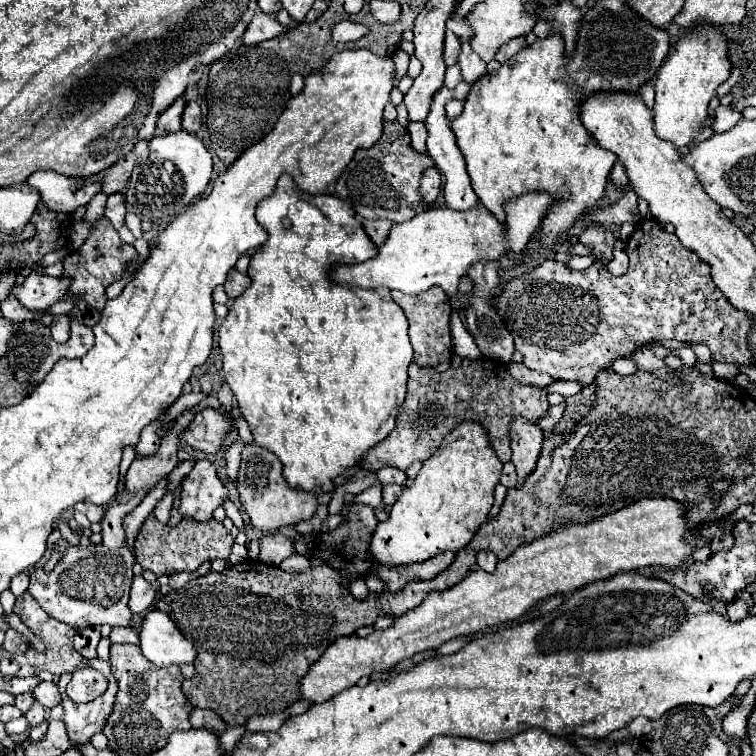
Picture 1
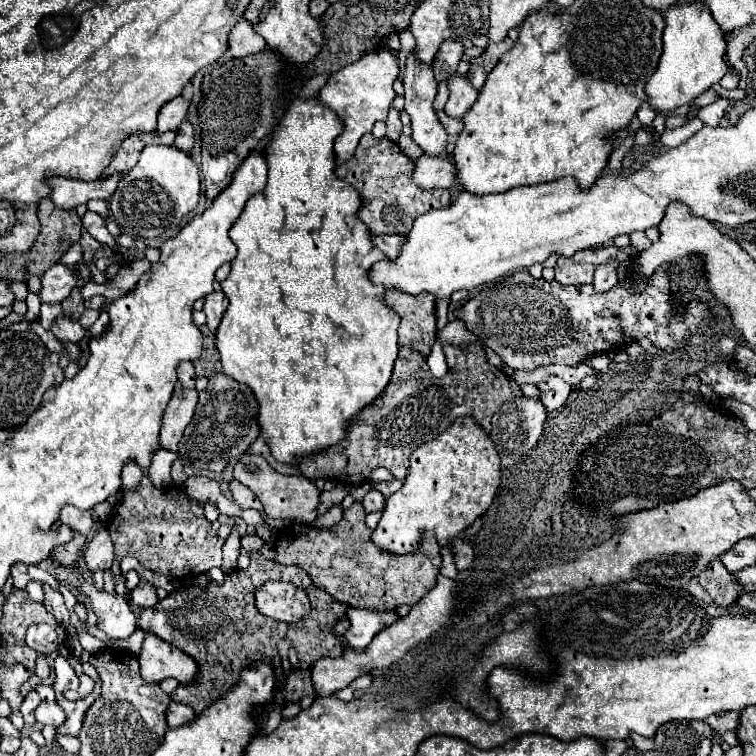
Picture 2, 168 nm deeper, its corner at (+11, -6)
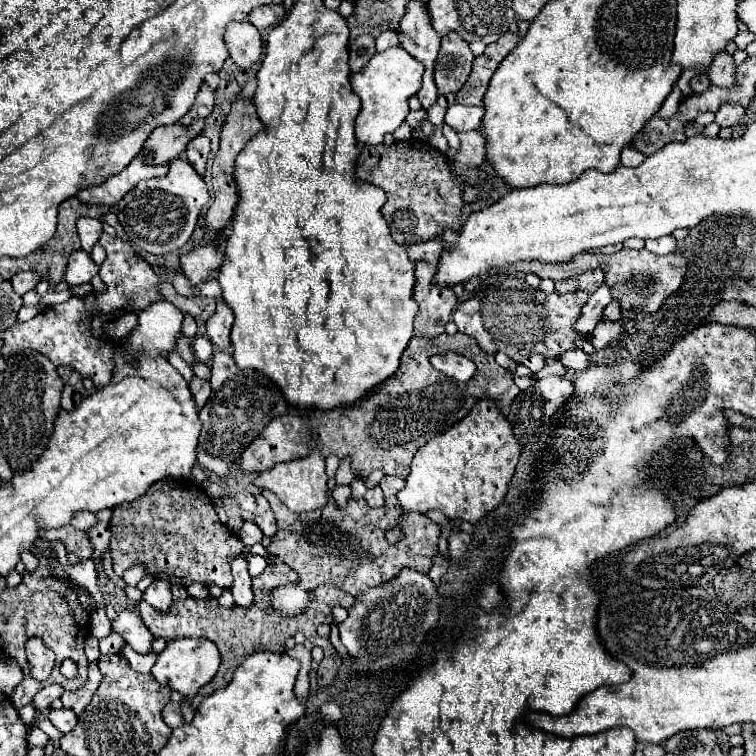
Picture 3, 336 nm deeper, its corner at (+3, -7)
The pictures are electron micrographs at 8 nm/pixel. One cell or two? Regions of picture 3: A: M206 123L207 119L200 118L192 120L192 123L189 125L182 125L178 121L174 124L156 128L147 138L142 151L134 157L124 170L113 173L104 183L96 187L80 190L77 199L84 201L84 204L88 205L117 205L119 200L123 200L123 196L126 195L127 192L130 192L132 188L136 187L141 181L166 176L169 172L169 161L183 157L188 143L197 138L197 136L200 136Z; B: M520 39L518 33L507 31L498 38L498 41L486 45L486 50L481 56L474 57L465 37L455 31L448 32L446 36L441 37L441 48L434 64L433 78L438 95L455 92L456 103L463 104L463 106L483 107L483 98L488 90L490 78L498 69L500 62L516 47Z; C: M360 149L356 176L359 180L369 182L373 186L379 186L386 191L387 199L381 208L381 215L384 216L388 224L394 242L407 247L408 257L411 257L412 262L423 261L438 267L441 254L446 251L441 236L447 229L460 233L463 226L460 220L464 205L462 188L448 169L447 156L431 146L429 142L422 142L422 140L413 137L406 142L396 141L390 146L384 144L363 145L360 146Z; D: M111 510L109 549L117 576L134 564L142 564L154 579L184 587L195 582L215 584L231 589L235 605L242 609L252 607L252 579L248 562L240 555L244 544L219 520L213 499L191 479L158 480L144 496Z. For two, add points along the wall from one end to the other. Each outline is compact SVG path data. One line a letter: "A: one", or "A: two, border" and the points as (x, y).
A: two, border (144, 147), (151, 150), (154, 154), (153, 159), (157, 163), (168, 163)
B: two, border (474, 57), (469, 74), (456, 93)
C: two, border (440, 238), (433, 237), (406, 246)
D: two, border (239, 555), (230, 563), (232, 574), (231, 588)

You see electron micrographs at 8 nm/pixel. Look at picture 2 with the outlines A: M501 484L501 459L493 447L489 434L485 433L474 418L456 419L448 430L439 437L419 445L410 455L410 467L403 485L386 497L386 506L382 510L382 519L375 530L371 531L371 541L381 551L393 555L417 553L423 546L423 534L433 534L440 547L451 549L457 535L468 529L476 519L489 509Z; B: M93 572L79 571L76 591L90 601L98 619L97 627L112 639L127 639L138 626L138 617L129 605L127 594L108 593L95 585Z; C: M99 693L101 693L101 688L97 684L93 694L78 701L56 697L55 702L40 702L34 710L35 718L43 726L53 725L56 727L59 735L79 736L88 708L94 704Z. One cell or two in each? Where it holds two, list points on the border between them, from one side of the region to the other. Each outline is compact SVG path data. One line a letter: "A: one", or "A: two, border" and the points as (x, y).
A: one
B: one
C: two, border (55, 701), (64, 714), (64, 720), (58, 728)

